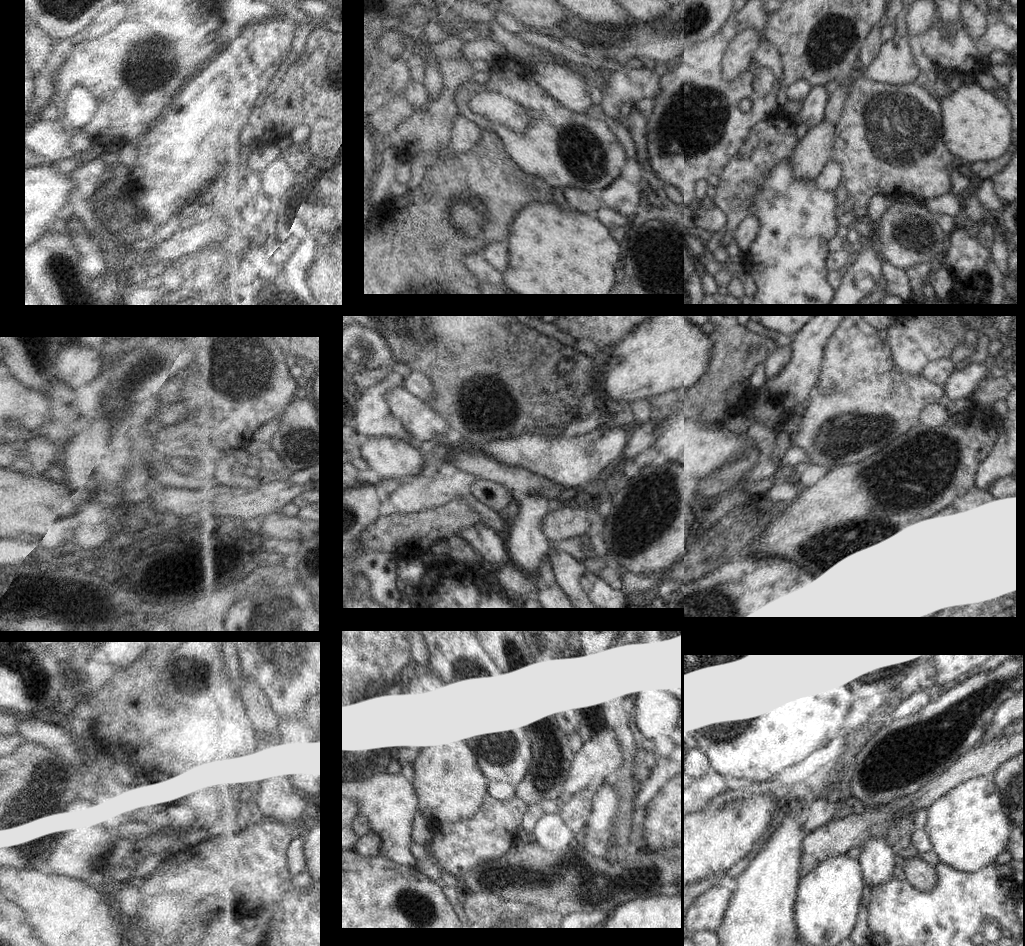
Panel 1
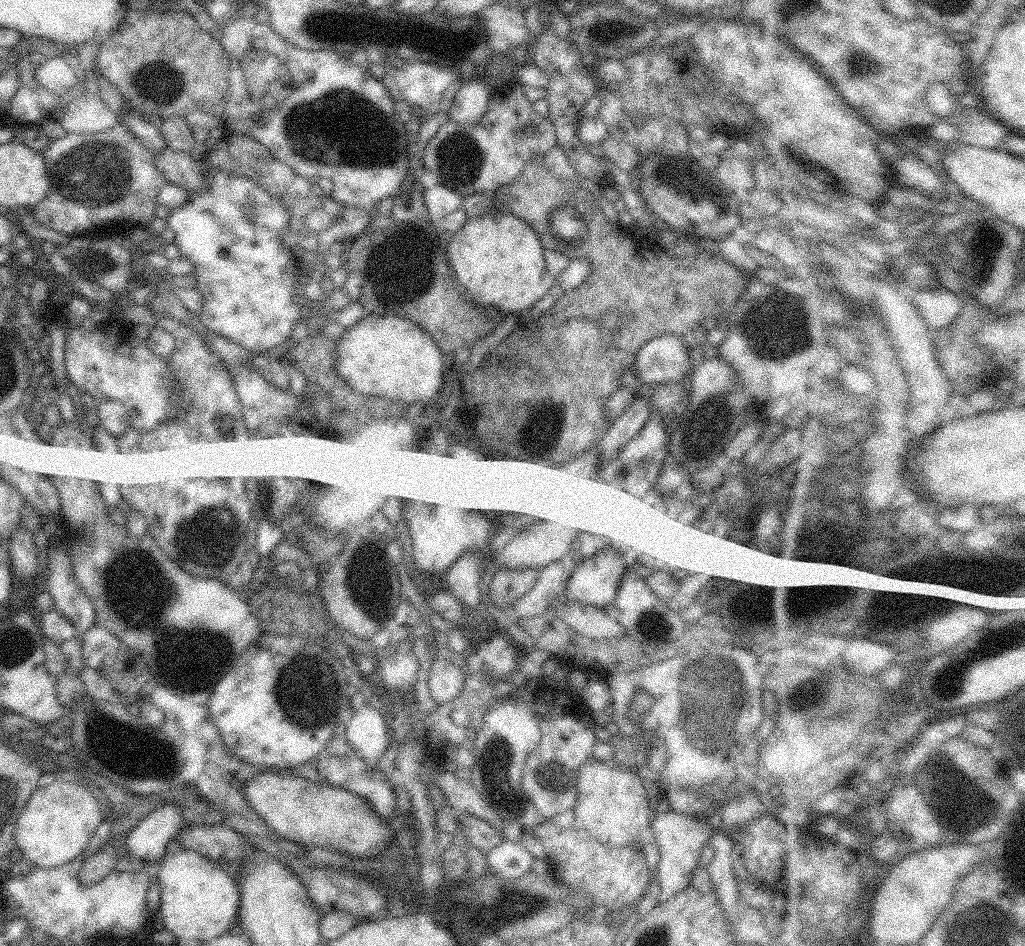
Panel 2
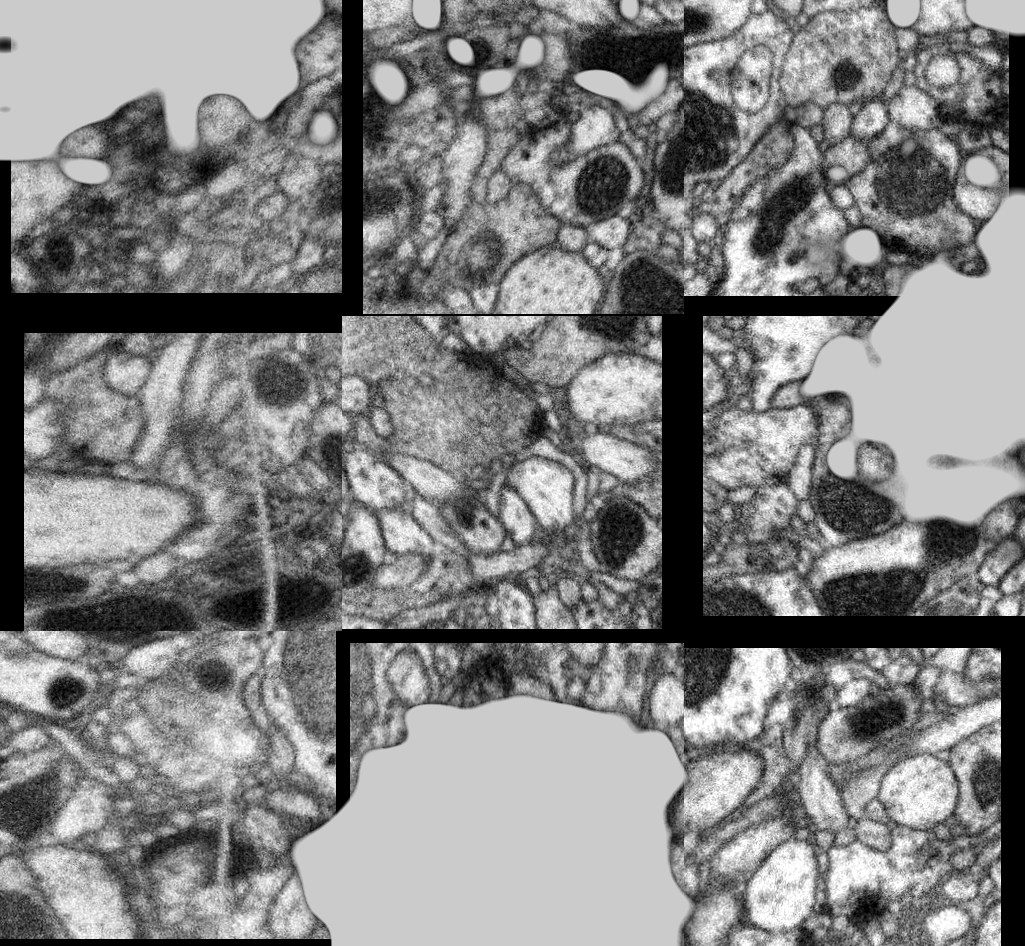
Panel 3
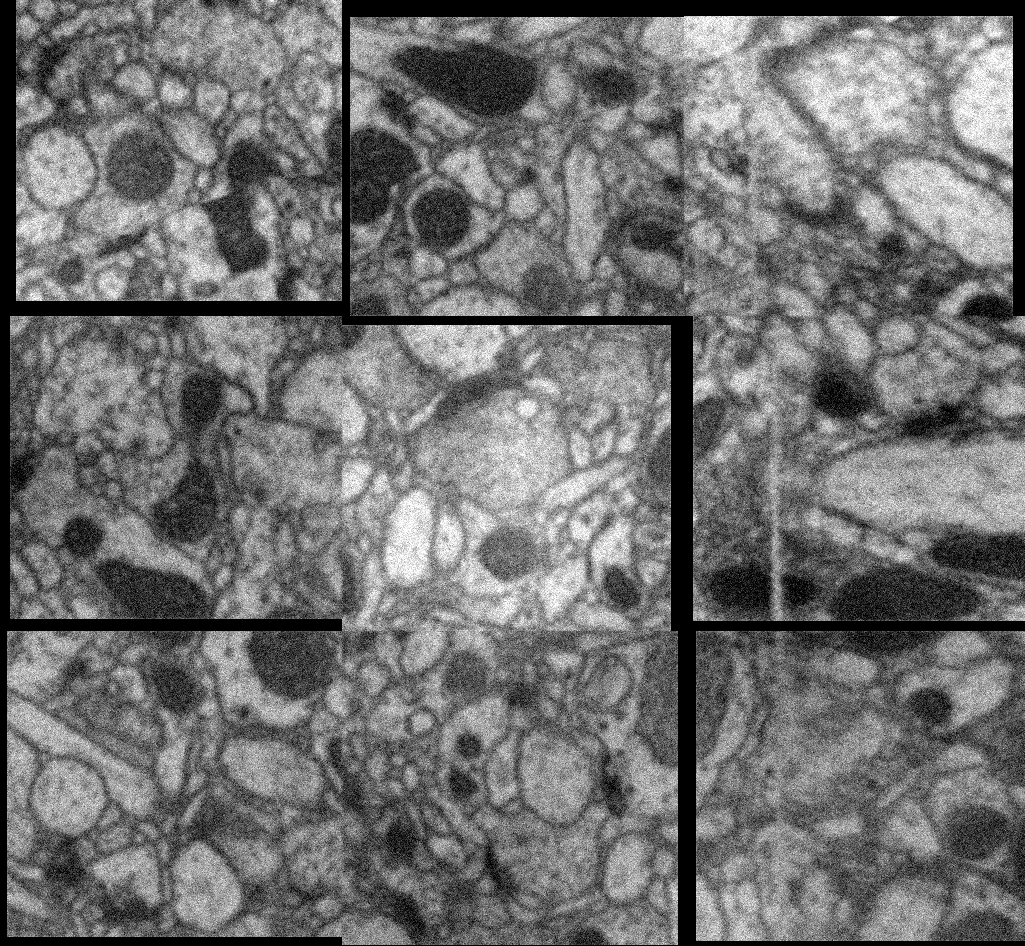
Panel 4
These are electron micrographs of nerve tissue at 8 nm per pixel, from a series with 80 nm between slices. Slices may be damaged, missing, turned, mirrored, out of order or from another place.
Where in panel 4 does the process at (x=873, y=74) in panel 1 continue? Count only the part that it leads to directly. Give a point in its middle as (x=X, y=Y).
(x=131, y=81)

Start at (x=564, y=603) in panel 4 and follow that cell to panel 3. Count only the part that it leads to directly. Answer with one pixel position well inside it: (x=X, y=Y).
(x=403, y=534)

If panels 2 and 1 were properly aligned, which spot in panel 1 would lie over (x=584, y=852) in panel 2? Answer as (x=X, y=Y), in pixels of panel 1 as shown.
(x=488, y=823)

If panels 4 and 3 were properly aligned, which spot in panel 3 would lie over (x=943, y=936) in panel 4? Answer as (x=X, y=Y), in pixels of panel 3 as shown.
(x=49, y=915)

